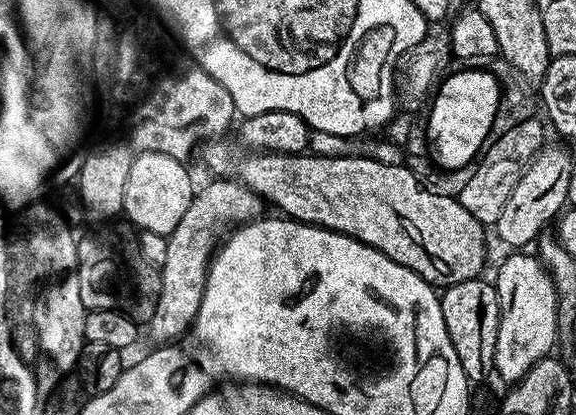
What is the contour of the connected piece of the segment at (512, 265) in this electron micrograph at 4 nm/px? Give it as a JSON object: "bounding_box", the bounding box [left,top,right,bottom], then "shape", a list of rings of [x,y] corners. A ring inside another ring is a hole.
{"bounding_box":[493,253,559,385],"shape":[[[511,253],[507,260],[499,267],[499,272],[493,276],[493,282],[497,289],[497,297],[499,298],[499,328],[497,329],[497,353],[495,354],[495,370],[496,376],[507,382],[507,385],[518,383],[521,377],[525,377],[525,373],[529,373],[529,369],[533,369],[533,365],[537,365],[537,361],[548,358],[552,354],[551,351],[557,347],[559,338],[559,326],[557,325],[557,317],[559,316],[559,295],[555,292],[555,286],[548,275],[546,269],[538,258],[531,253]]]}

